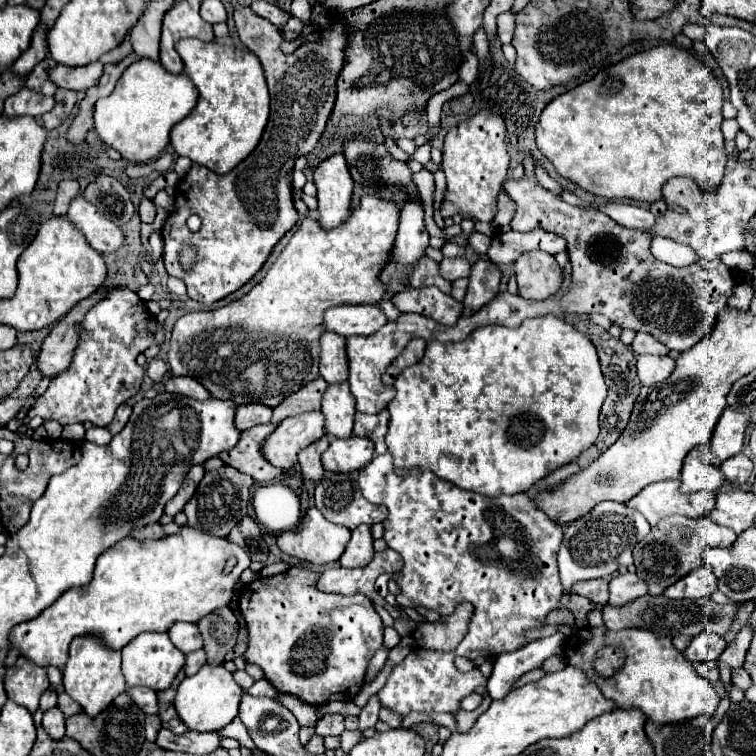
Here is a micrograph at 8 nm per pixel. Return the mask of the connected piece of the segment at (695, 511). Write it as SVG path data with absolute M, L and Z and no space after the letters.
M658 481L640 495L632 497L626 505L632 509L642 511L642 515L648 519L648 523L654 527L660 519L668 515L684 515L684 517L702 517L708 515L714 507L716 493L712 491L698 491L698 493L682 493L680 481Z

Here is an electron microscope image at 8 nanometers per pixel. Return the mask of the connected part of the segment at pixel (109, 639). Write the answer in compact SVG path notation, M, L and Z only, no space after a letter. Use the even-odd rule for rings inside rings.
M190 525L180 527L178 533L166 535L162 539L144 539L138 541L134 537L126 537L114 547L110 547L104 555L100 555L96 563L94 577L84 587L72 587L64 591L48 609L44 609L38 617L20 623L12 629L12 645L20 651L20 655L32 659L40 667L54 665L62 669L68 661L68 645L74 637L84 633L96 633L104 637L104 641L112 649L122 649L128 645L136 635L144 631L168 631L178 621L190 621L196 623L204 615L212 613L214 609L226 607L234 595L234 585L240 579L240 573L248 569L250 557L244 549L240 549L236 543L210 535L206 531L198 531ZM230 557L236 557L236 567L226 575L224 567Z

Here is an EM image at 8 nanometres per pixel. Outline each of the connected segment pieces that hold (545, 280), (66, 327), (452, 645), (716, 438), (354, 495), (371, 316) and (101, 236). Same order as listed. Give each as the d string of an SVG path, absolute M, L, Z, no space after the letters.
M528 251L514 263L516 281L524 299L548 299L562 285L562 267L550 253Z
M108 289L94 293L90 299L80 301L60 323L58 327L44 339L40 355L36 359L38 363L38 371L42 377L54 379L60 373L64 373L64 369L70 367L72 361L72 351L76 349L78 343L78 329L76 325L82 321L84 311L88 311L88 307L92 307L92 303L100 301L100 297L104 297L108 293Z
M460 603L454 615L442 617L436 623L420 623L414 633L418 645L432 651L454 651L468 631L472 609L470 603Z
M730 407L724 409L724 413L718 419L718 425L712 433L712 451L710 459L714 465L720 465L732 455L738 455L744 445L744 433L748 427L748 417L744 413L738 413Z
M334 473L322 479L316 485L314 499L324 517L348 529L354 529L362 523L382 523L388 517L388 509L384 505L372 505L364 499L364 495L360 495L356 477L350 473Z
M340 305L324 313L324 327L342 337L372 335L386 321L380 305Z
M82 195L72 199L66 217L78 231L84 233L88 245L98 253L110 253L124 245L124 233Z

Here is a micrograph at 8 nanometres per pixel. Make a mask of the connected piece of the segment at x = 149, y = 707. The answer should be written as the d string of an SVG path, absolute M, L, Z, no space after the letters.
M132 687L132 689L128 689L128 695L132 695L134 703L138 707L142 707L142 711L146 715L156 715L158 713L158 697L156 697L156 691L152 691L148 687Z

